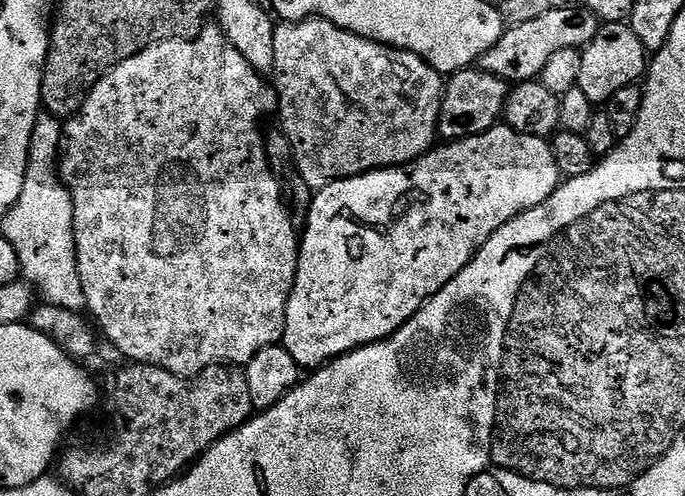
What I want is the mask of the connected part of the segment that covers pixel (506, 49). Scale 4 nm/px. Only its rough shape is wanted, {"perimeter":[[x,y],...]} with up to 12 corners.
{"perimeter":[[587,7],[554,10],[505,31],[483,71],[536,82],[560,51],[601,35]]}

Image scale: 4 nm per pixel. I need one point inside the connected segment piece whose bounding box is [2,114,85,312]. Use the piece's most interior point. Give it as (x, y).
(40, 226)

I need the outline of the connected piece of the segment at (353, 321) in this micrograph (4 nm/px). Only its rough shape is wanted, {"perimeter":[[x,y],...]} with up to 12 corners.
{"perimeter":[[497,126],[334,180],[283,347],[315,370],[394,335],[561,183]]}

